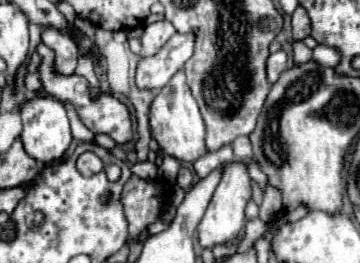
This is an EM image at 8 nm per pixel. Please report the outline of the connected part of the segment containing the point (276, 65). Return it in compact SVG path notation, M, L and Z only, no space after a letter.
M282 49L276 51L276 53L272 53L268 57L266 67L268 67L268 81L270 83L276 83L276 79L280 77L280 73L288 69L288 57L286 57L286 53Z

